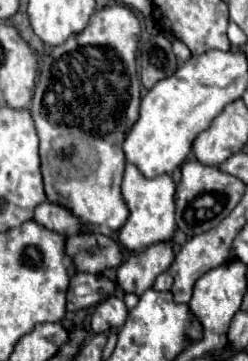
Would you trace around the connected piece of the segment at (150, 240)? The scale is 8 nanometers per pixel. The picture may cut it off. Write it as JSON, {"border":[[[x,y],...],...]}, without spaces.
{"border":[[[126,165],[124,183],[122,183],[122,197],[124,197],[124,203],[130,211],[130,217],[118,233],[118,243],[126,251],[140,253],[156,243],[168,243],[174,239],[174,233],[176,233],[174,191],[176,191],[176,183],[172,181],[170,175],[146,179],[134,165]]]}

